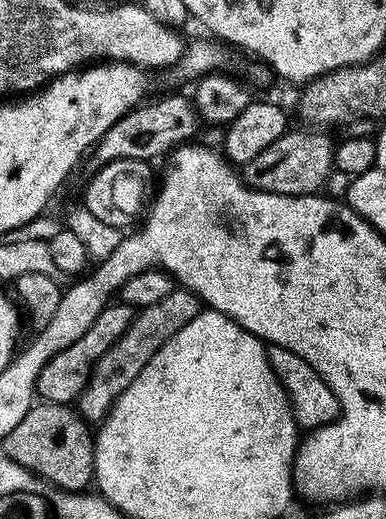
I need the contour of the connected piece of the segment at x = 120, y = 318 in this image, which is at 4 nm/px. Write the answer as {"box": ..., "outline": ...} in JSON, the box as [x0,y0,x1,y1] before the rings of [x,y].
{"box":[36,302,135,406],"outline":[[[114,302],[105,307],[102,313],[94,319],[92,326],[80,338],[76,338],[76,342],[72,346],[68,346],[66,350],[56,354],[40,370],[36,391],[39,401],[67,406],[73,405],[77,401],[78,395],[82,393],[88,382],[91,370],[96,366],[96,362],[100,362],[100,358],[104,358],[104,354],[108,354],[108,350],[112,350],[112,346],[118,341],[120,335],[127,332],[130,329],[130,324],[134,321],[135,307],[125,302],[117,303]]]}

